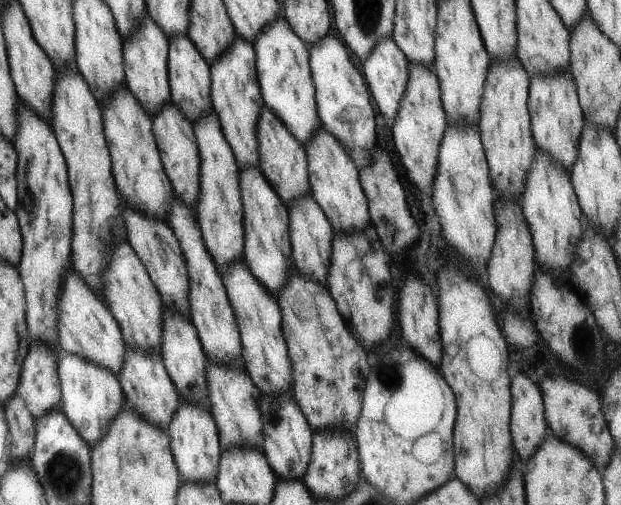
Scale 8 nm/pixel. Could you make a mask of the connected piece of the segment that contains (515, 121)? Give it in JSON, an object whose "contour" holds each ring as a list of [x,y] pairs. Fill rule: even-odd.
{"contour":[[[516,57],[505,61],[489,59],[479,103],[479,135],[493,185],[509,199],[521,191],[527,165],[536,148],[534,141],[531,141],[530,119],[527,115],[529,84],[527,71],[521,67]]]}

